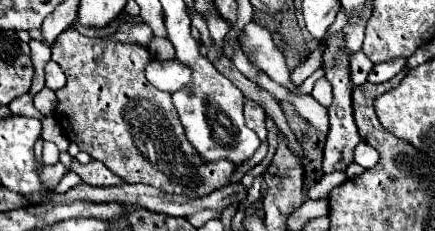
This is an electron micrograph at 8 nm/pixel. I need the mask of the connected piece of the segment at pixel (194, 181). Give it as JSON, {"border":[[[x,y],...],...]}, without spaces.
{"border":[[[67,28],[53,42],[51,60],[55,60],[67,76],[65,88],[55,92],[59,100],[55,108],[57,124],[63,128],[65,136],[79,146],[79,150],[87,152],[95,160],[101,160],[113,174],[121,176],[129,184],[141,182],[167,194],[183,194],[189,198],[209,196],[211,192],[229,184],[235,164],[229,160],[205,164],[205,160],[197,156],[197,150],[187,142],[185,128],[181,128],[181,120],[177,116],[177,108],[173,108],[171,94],[157,90],[145,78],[145,68],[151,60],[151,54],[145,46],[133,42],[117,42],[111,38],[87,38],[75,28]]]}

